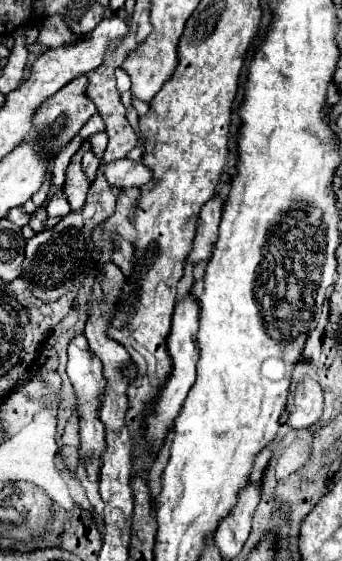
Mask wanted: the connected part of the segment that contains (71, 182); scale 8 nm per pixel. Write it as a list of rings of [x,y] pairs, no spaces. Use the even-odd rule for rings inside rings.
[[[85,142],[85,144],[81,146],[81,150],[73,156],[73,160],[71,160],[69,168],[67,168],[67,178],[65,178],[65,188],[63,188],[63,190],[65,190],[67,198],[69,198],[71,210],[81,208],[81,202],[85,200],[87,190],[89,190],[87,176],[85,176],[83,170],[81,170],[81,156],[83,156],[83,152],[87,152],[87,150],[91,150],[91,144],[89,144],[89,142]]]

